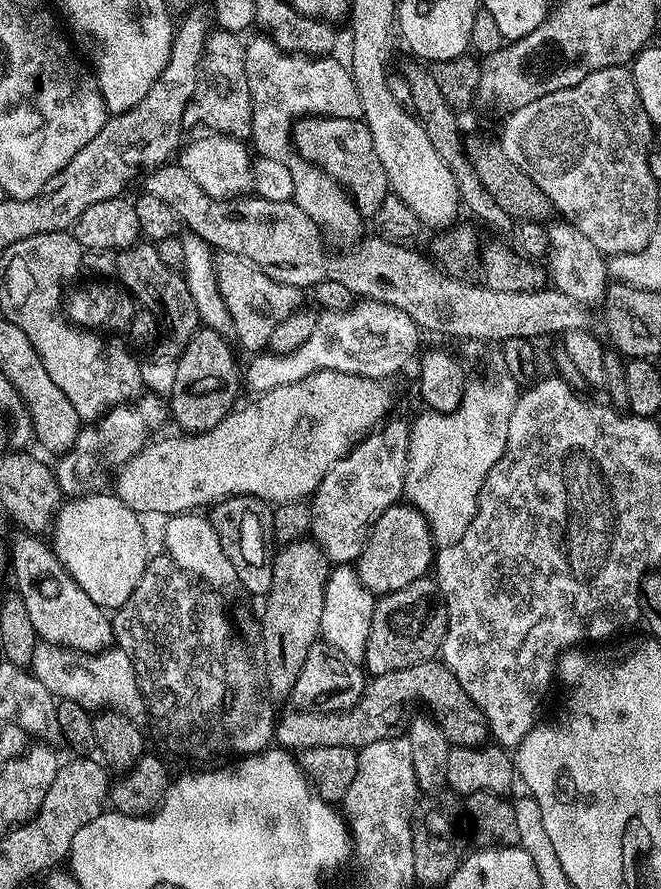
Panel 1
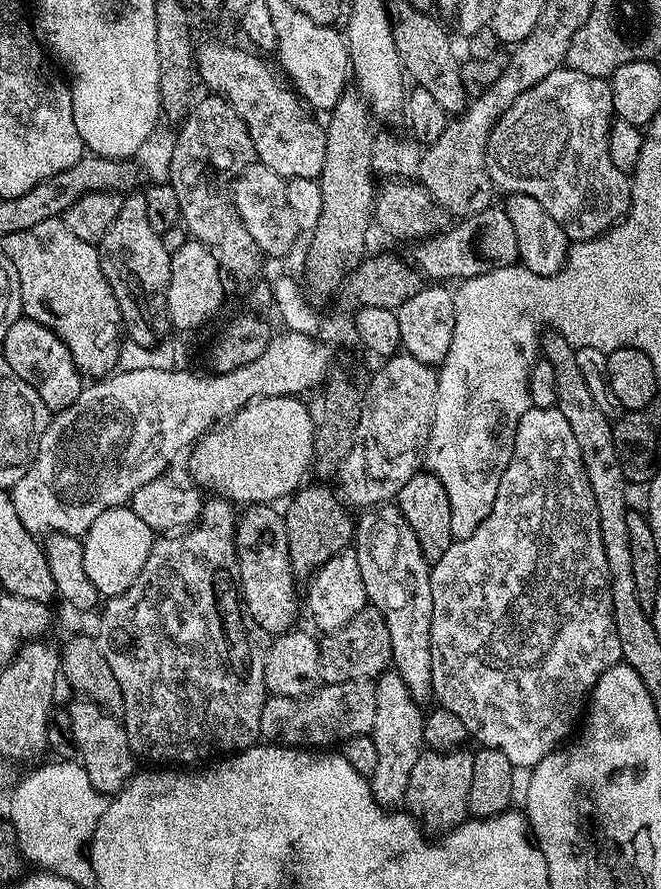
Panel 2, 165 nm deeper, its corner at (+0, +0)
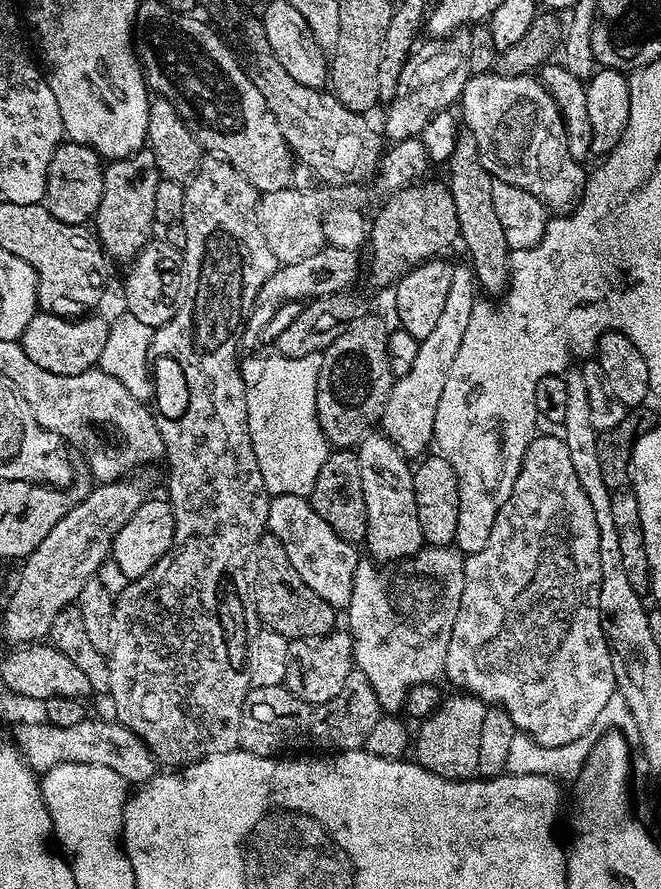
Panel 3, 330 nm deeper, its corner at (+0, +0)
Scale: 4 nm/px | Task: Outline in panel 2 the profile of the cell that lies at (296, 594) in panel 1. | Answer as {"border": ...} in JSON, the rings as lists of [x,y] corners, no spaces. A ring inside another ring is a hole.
{"border":[[[327,483],[310,484],[301,487],[287,501],[288,509],[285,507],[282,512],[290,566],[300,578],[311,577],[312,573],[321,568],[327,560],[345,551],[353,543],[356,534],[356,520],[348,505],[340,499],[337,489]]]}

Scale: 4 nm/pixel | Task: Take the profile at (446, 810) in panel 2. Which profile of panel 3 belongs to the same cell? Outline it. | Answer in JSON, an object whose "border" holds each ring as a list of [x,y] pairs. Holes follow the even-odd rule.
{"border":[[[456,690],[453,696],[445,695],[433,716],[419,721],[414,732],[415,763],[447,780],[470,780],[478,773],[478,733],[482,718],[486,718],[489,705],[477,696]]]}

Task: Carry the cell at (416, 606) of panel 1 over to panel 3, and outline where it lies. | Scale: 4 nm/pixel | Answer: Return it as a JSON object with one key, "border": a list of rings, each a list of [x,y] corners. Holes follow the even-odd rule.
{"border":[[[333,630],[324,636],[311,636],[305,640],[293,640],[289,643],[283,685],[295,696],[302,698],[302,702],[325,704],[338,694],[342,694],[346,678],[353,670],[352,633],[347,630]]]}

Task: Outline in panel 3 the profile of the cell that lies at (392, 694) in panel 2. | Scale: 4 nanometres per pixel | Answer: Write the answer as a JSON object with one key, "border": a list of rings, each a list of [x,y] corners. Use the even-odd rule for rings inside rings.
{"border":[[[425,546],[408,559],[381,566],[371,559],[361,559],[354,572],[354,594],[346,609],[347,631],[352,633],[354,664],[366,674],[374,694],[378,694],[381,709],[396,714],[405,707],[414,686],[436,684],[445,679],[446,650],[450,650],[450,630],[462,602],[465,553],[455,546],[433,548]]]}

